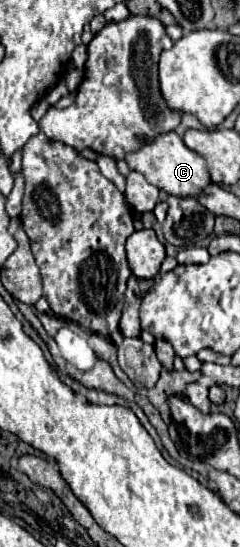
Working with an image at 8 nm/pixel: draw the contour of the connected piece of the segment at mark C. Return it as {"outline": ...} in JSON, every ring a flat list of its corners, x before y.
{"outline":[[175,131,161,133,155,139,149,139,149,141,141,143,141,147,137,151,127,153,125,161,133,171,143,173,145,179,151,185,155,185,155,187,159,187,159,189,163,189,163,191,167,191,171,195,197,197,211,183,205,159,201,155,197,155,195,151,187,149,183,139]]}

